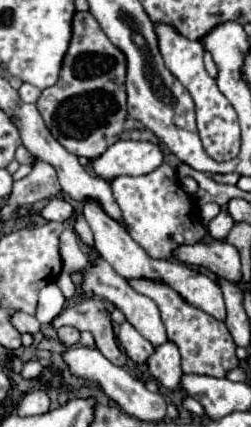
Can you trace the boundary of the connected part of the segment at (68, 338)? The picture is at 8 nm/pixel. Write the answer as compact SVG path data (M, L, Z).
M60 327L60 329L58 329L58 339L60 339L66 347L76 345L78 339L80 339L80 331L78 331L76 327Z

